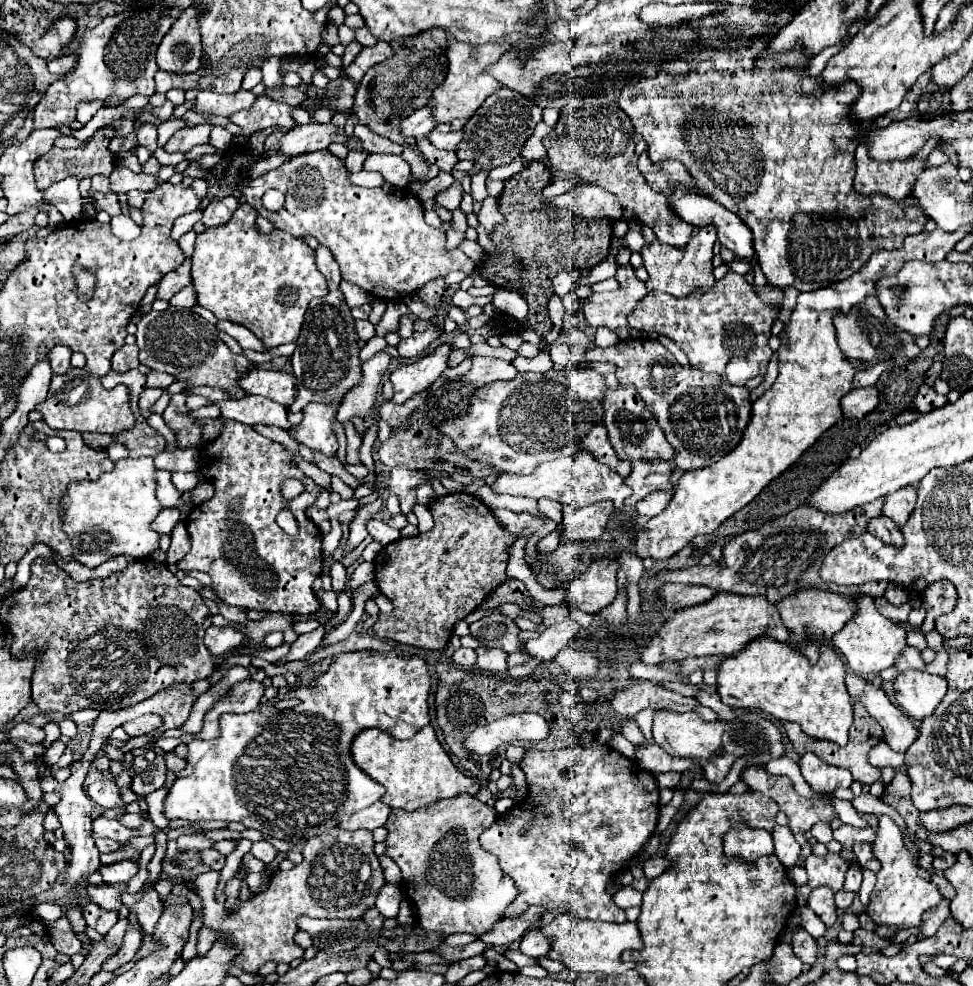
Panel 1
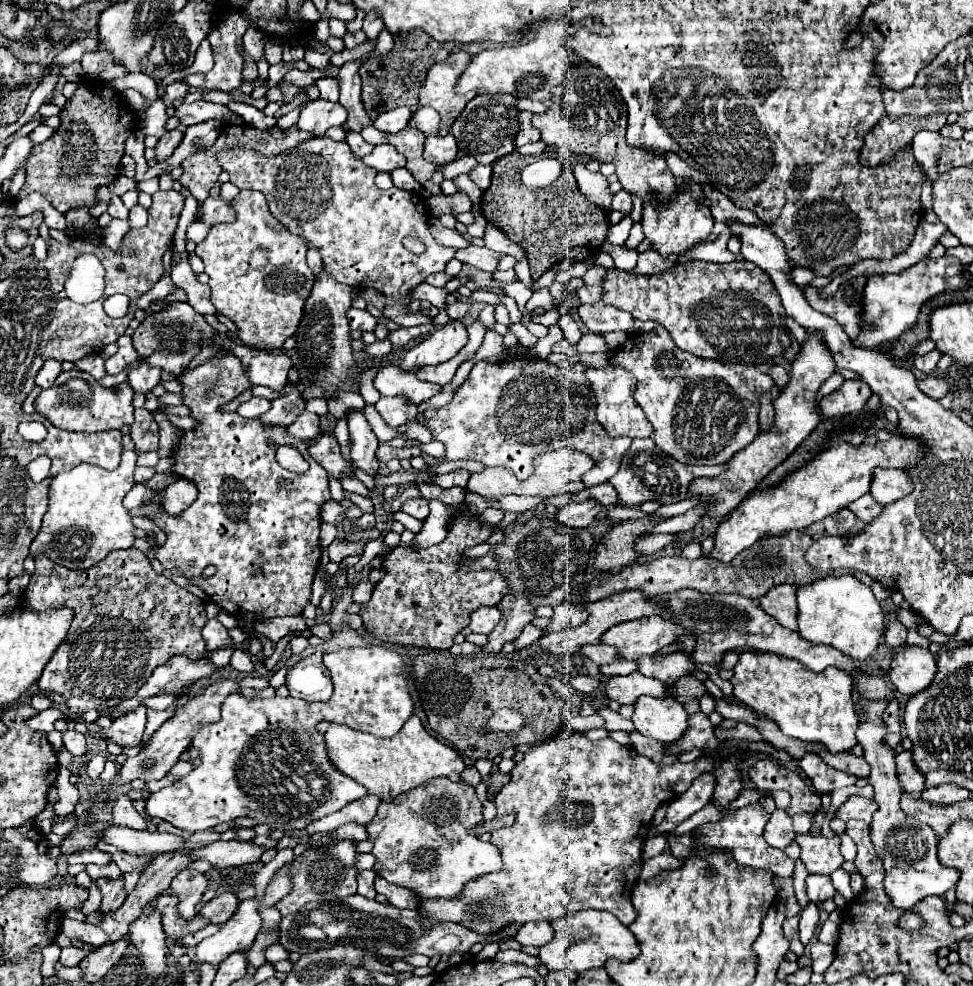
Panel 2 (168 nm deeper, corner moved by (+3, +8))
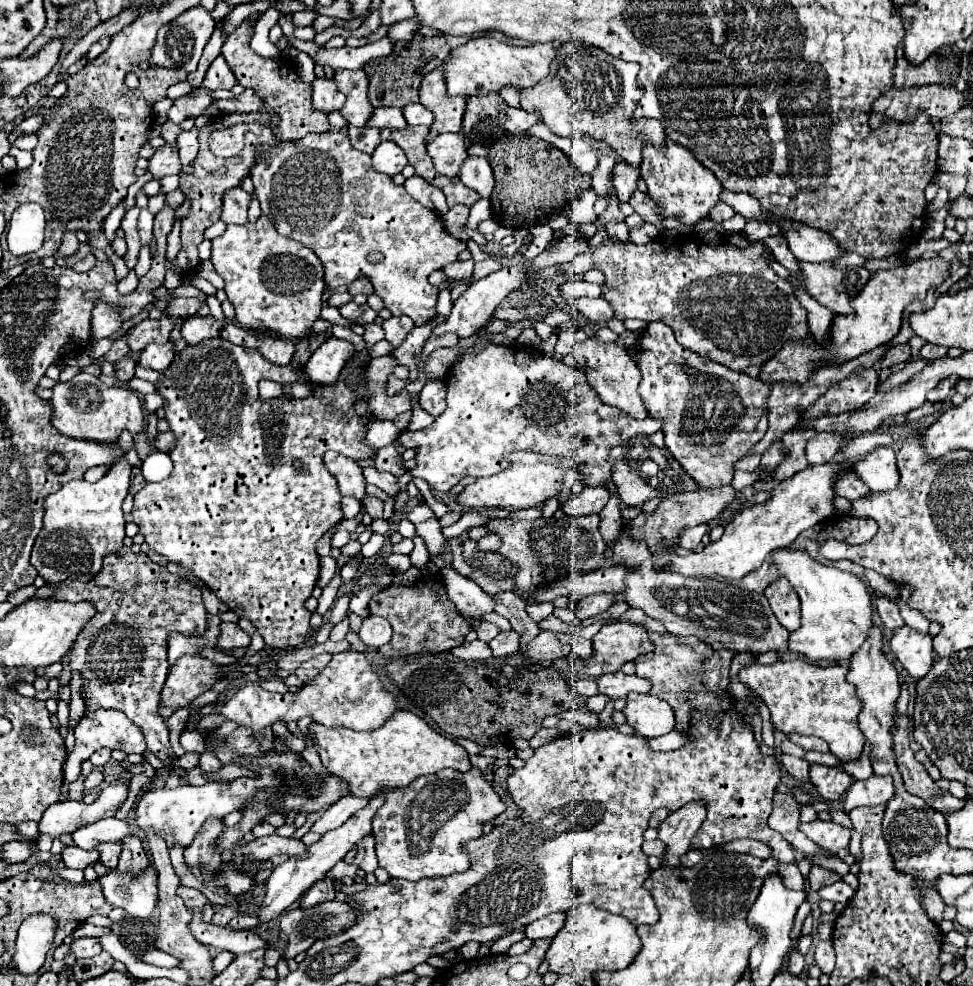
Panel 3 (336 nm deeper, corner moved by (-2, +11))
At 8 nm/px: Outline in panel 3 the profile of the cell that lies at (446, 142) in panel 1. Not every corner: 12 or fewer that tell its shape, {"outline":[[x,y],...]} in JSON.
{"outline":[[420,103],[402,109],[408,125],[430,127],[434,115]]}

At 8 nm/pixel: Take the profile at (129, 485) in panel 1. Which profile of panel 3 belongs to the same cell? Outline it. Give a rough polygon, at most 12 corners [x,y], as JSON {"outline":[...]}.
{"outline":[[122,457],[44,501],[32,565],[46,583],[90,581],[122,547]]}

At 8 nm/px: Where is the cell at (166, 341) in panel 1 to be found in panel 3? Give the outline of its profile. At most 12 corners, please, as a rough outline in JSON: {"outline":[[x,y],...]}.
{"outline":[[176,317],[146,319],[126,333],[132,353],[166,343]]}

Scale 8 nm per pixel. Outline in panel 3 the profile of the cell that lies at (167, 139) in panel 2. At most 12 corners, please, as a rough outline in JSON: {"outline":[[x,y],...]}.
{"outline":[[176,143],[156,149],[148,171],[158,181],[182,171]]}

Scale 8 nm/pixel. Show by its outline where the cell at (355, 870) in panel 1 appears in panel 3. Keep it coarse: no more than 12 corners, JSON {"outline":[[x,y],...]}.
{"outline":[[334,881],[314,883],[300,907],[314,907],[334,899]]}

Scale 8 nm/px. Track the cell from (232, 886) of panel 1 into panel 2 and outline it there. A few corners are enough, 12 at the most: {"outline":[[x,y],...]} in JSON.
{"outline":[[227,890],[203,904],[199,916],[209,924],[225,924],[239,906]]}

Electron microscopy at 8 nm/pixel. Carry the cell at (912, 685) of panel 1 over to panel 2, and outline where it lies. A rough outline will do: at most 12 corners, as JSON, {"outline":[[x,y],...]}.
{"outline":[[911,646],[891,660],[889,678],[903,696],[929,688],[935,658]]}

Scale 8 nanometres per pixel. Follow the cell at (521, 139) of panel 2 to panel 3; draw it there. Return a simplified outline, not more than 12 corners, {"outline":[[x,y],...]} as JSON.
{"outline":[[504,107],[502,127],[514,135],[540,121],[536,113]]}

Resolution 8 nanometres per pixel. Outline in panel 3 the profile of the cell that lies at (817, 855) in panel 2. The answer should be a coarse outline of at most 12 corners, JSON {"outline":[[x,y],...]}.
{"outline":[[834,821],[800,823],[800,831],[830,853],[850,843],[850,831]]}

